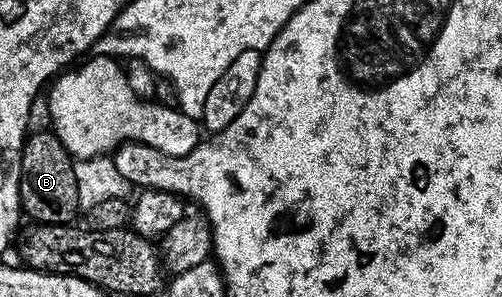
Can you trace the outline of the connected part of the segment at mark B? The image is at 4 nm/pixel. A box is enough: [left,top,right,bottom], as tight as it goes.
[21,132,80,225]

